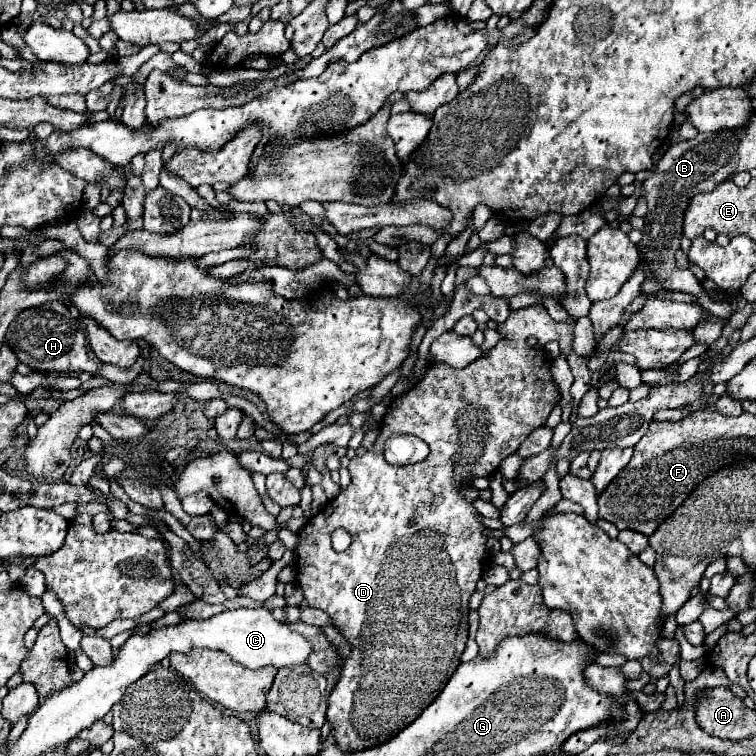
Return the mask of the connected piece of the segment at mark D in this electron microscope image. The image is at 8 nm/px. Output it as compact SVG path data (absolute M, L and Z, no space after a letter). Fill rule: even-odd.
M529 305L529 307L523 307L523 309L517 309L517 311L511 311L507 321L503 325L499 325L499 333L505 335L505 339L501 339L501 343L497 343L489 353L485 353L483 357L479 357L479 361L473 361L469 367L465 369L451 369L447 365L441 365L441 363L433 363L433 365L427 365L425 371L423 371L423 377L403 395L395 397L393 403L389 405L387 409L387 415L383 417L383 427L379 431L379 437L375 439L373 443L373 449L371 451L365 451L363 455L357 455L351 459L349 463L349 473L351 473L351 485L347 489L343 489L339 493L339 497L335 497L333 501L329 501L321 513L317 513L315 517L311 517L307 521L307 525L303 527L303 531L299 533L299 545L297 545L297 581L303 589L303 595L307 599L307 603L315 609L321 609L325 611L329 617L331 617L331 623L333 627L339 629L339 633L347 639L347 643L351 645L351 653L347 659L343 659L343 665L341 665L341 673L339 673L339 681L335 683L335 687L331 689L329 693L329 699L327 699L327 721L331 725L331 733L339 745L339 749L343 753L355 753L359 749L369 749L369 747L377 747L377 745L383 745L387 743L391 737L395 737L401 729L405 729L409 723L413 723L421 713L423 709L427 709L435 697L443 691L443 687L447 685L449 677L455 673L457 665L461 663L461 653L465 649L465 643L467 643L467 633L469 633L469 625L467 625L467 613L469 613L469 597L471 593L475 591L475 585L477 581L481 579L483 575L483 565L485 565L485 559L487 559L487 547L485 547L485 533L483 533L483 525L479 523L479 513L475 513L475 507L459 493L463 487L469 485L469 481L473 477L487 477L491 475L499 463L507 457L507 455L513 455L519 445L523 443L523 439L537 427L545 425L545 419L549 417L551 409L555 407L557 403L557 397L559 397L559 391L551 379L551 361L543 355L543 345L549 341L549 339L557 339L559 341L559 347L561 347L561 353L567 357L571 349L571 341L573 341L573 325L575 321L565 321L565 323L555 323L547 309L543 305ZM533 335L537 337L537 345L535 347L529 347L525 343L525 339ZM395 433L409 433L409 435L417 435L419 439L425 439L425 443L429 445L429 455L425 461L421 463L415 463L415 465L405 465L405 467L395 467L395 465L389 465L385 459L383 459L383 443L395 435ZM335 529L345 529L349 535L351 535L351 545L347 551L335 555L335 549L331 547L331 533Z

